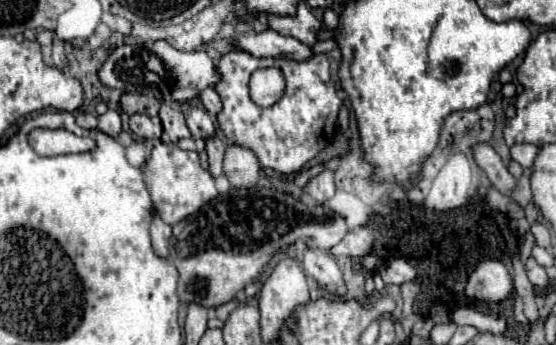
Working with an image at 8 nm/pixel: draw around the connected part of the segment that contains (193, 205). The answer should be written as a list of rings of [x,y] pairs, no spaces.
[[[154,141],[152,153],[148,155],[142,167],[142,175],[154,201],[154,213],[168,225],[180,223],[182,219],[186,219],[188,215],[192,215],[194,211],[198,211],[202,205],[206,205],[210,199],[218,195],[214,177],[206,169],[202,169],[198,153],[184,151],[174,143],[166,145],[162,141]]]

